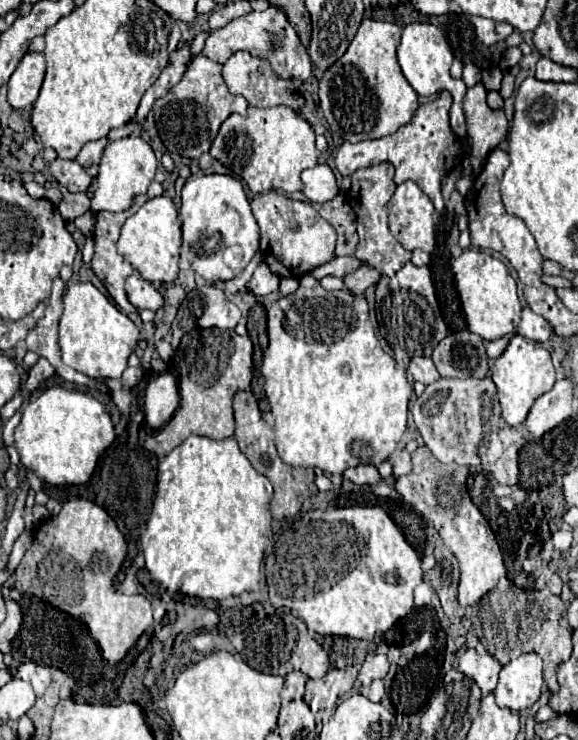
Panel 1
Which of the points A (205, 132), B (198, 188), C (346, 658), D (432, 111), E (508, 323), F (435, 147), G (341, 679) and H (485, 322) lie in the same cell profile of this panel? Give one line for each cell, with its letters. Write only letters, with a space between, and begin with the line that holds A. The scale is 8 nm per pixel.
A
B
C
D F
E H
G

